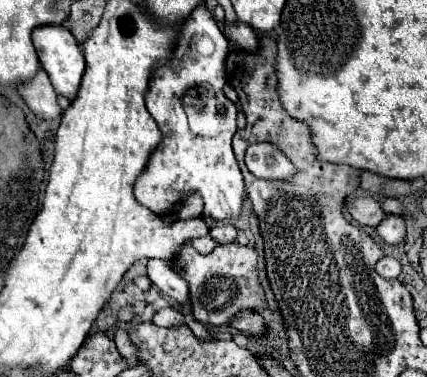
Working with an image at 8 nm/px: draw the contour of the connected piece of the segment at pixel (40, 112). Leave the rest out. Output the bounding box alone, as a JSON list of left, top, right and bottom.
[19,69,63,119]

